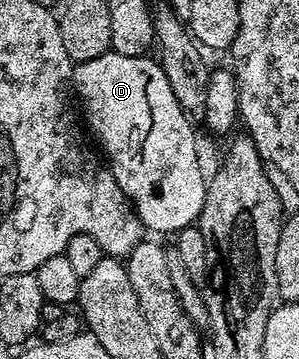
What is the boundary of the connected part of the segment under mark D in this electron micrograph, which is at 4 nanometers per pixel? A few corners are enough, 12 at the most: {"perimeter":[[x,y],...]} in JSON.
{"perimeter":[[103,53],[70,85],[145,230],[200,217],[189,114],[159,60]]}

